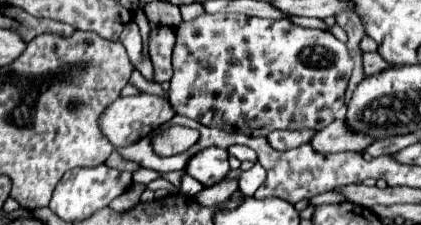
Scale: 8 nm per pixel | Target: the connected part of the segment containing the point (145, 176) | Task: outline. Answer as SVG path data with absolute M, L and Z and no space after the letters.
M137 169L137 171L133 171L133 181L137 181L137 183L145 183L147 185L147 183L151 183L157 177L161 177L161 175L151 171L151 169Z

